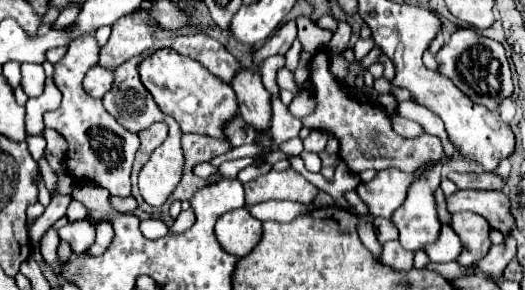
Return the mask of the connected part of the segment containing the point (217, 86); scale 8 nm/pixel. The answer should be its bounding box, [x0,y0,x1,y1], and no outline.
[139,49,239,139]

